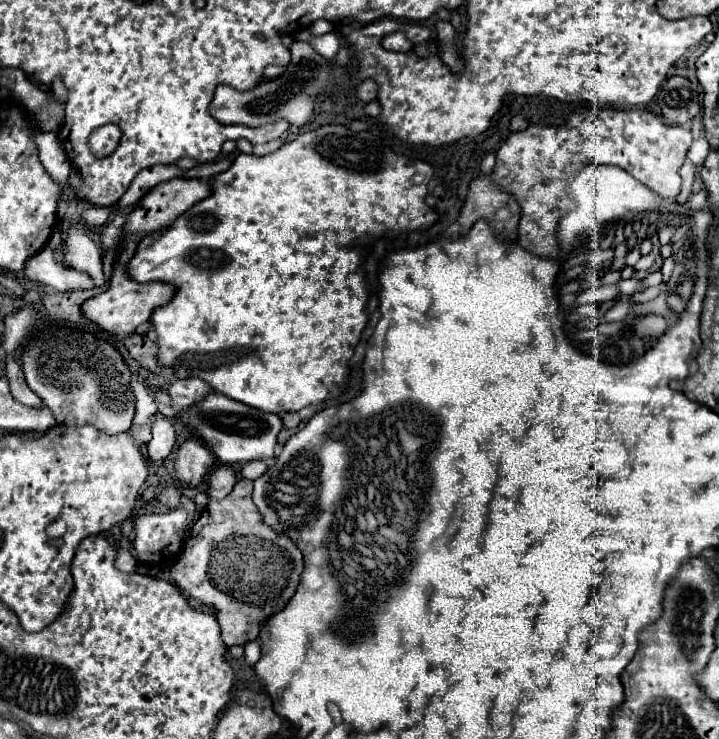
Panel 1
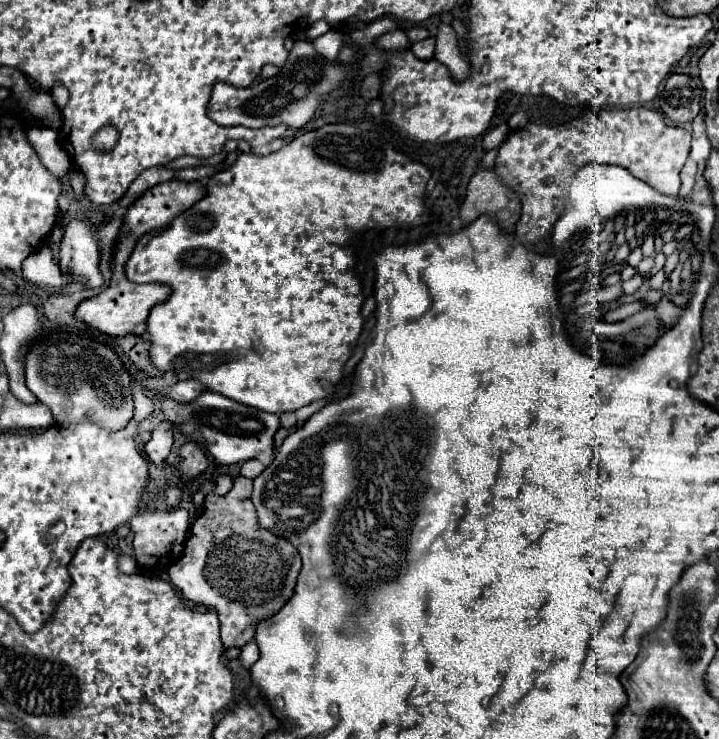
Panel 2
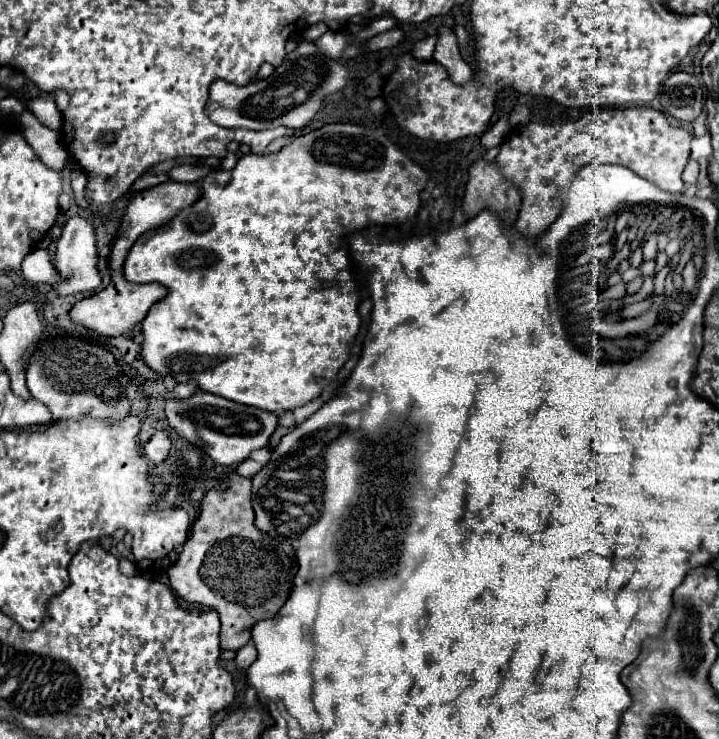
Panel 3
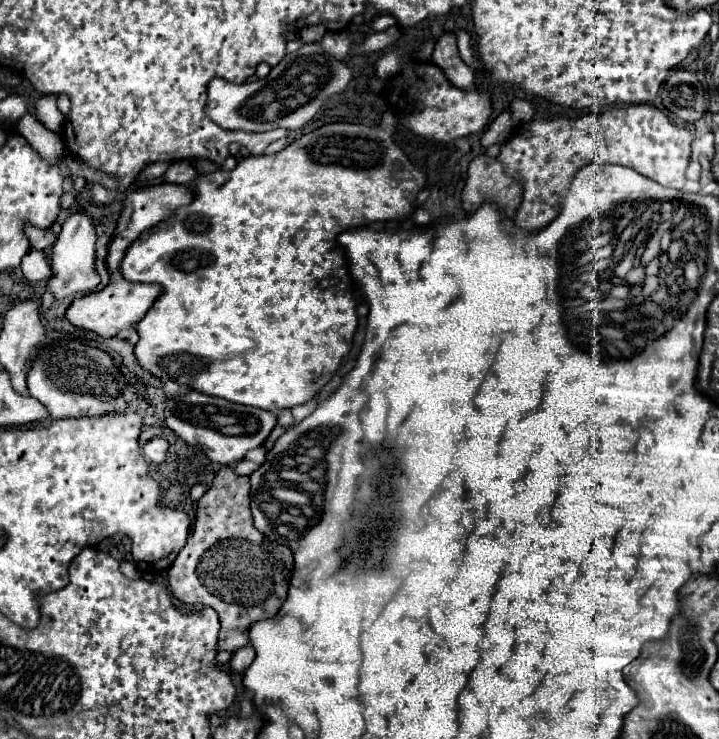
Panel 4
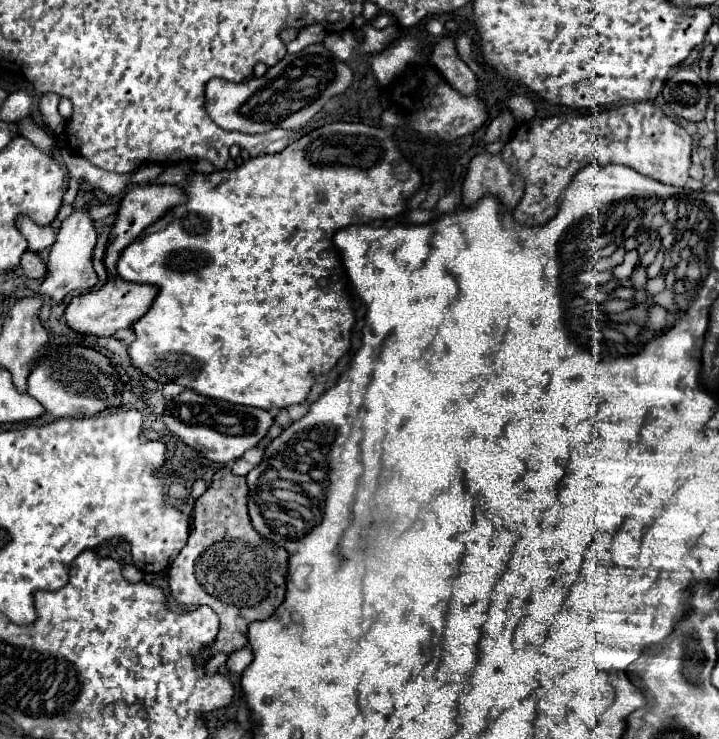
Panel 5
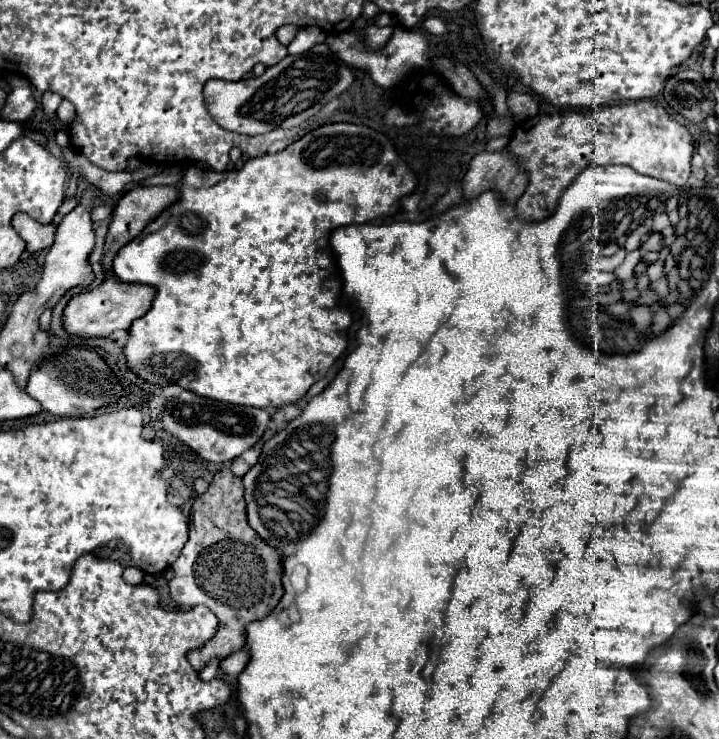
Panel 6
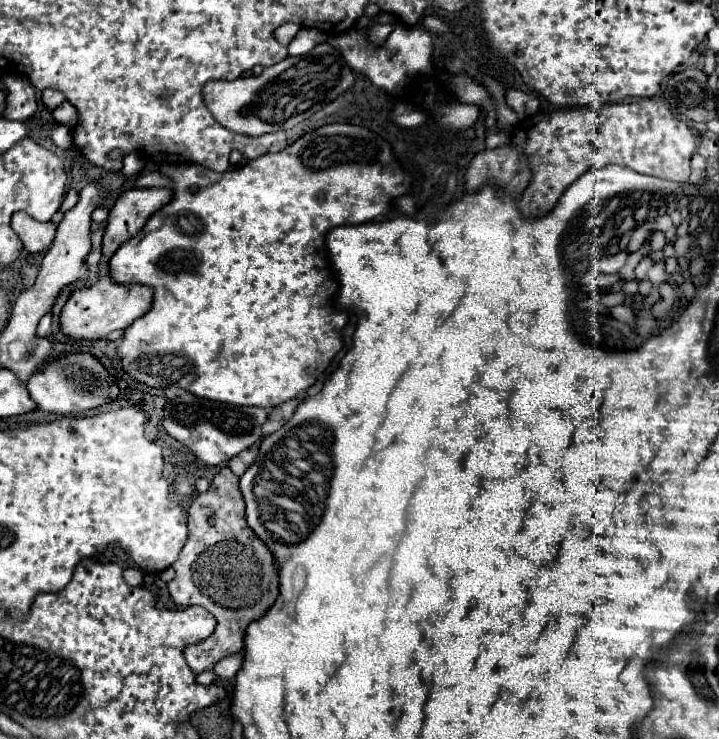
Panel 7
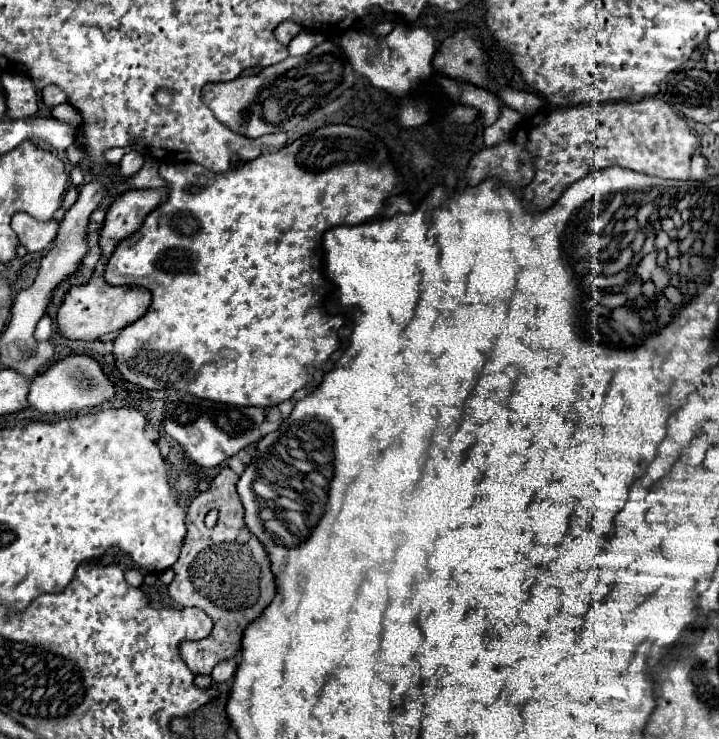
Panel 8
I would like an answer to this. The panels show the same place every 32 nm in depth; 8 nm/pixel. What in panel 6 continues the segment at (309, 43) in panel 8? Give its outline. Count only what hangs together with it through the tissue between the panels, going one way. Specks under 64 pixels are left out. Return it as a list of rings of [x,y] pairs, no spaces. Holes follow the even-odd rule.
[[[308,26],[308,28],[300,28],[296,38],[290,42],[288,46],[288,54],[304,54],[308,52],[308,48],[320,44],[326,40],[326,34],[318,28],[318,26]]]

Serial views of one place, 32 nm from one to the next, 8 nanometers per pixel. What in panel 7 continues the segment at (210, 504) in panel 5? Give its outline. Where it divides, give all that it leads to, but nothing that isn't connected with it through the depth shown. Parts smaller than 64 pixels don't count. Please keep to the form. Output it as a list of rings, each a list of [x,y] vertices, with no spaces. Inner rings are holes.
[[[224,466],[212,480],[210,488],[204,494],[198,494],[188,510],[188,540],[180,552],[180,558],[172,564],[176,576],[168,584],[170,596],[180,606],[202,606],[216,618],[216,628],[210,638],[198,644],[190,644],[184,648],[184,658],[194,674],[212,670],[214,664],[222,658],[228,658],[232,654],[238,654],[244,646],[244,632],[246,626],[254,620],[258,620],[276,600],[278,596],[278,572],[274,568],[274,558],[270,550],[266,550],[264,542],[248,528],[244,518],[244,500],[238,490],[238,476]],[[210,514],[216,514],[216,526],[210,526],[206,518]]]

